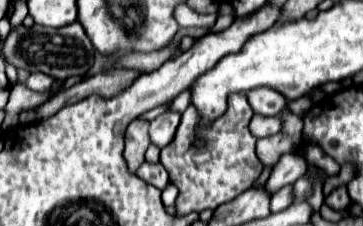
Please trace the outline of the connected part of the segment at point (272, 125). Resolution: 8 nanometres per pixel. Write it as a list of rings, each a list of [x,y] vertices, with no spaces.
[[[254,114],[252,120],[250,120],[250,130],[252,130],[252,136],[254,136],[254,138],[272,136],[272,134],[280,132],[280,128],[282,128],[282,122],[280,122],[276,116],[268,118],[268,116]]]

